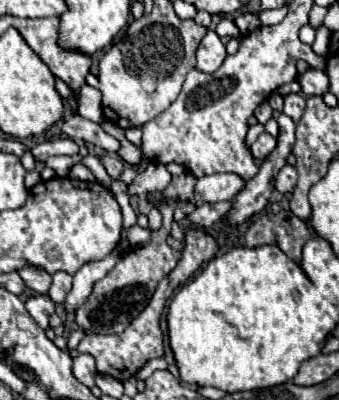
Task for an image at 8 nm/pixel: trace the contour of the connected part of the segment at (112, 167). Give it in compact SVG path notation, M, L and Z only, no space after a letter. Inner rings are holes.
M104 155L104 157L100 157L100 161L104 163L108 175L110 175L114 181L118 181L120 175L122 175L122 171L124 171L124 163L122 163L122 159L120 159L120 157L114 159L114 157L110 157L110 155Z

